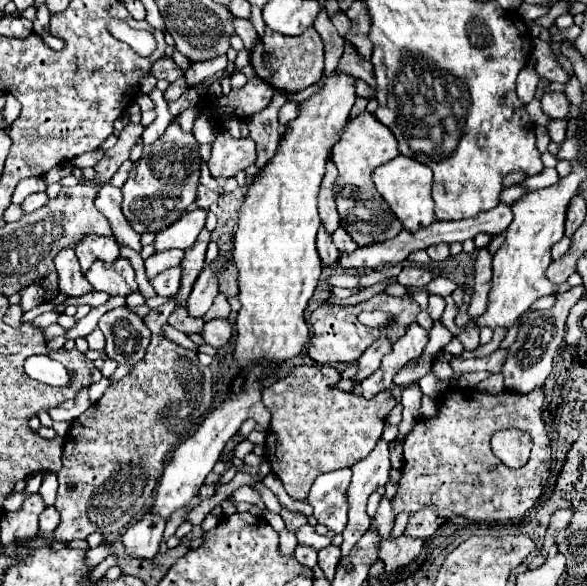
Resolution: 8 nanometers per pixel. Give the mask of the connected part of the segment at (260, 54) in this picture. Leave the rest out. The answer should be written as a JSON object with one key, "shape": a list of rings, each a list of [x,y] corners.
{"shape":[[[265,27],[265,33],[251,49],[251,67],[263,81],[267,81],[277,91],[303,91],[323,77],[323,41],[313,27],[307,29],[307,33],[301,33],[299,37],[287,37]]]}

